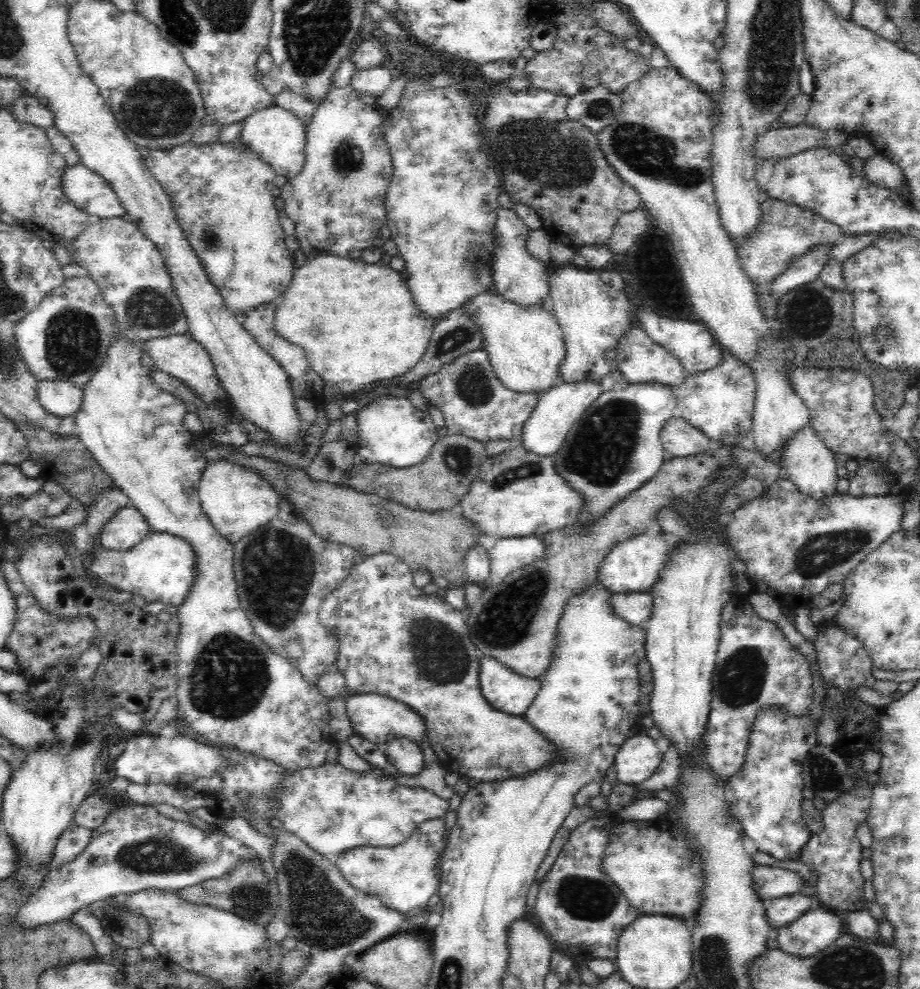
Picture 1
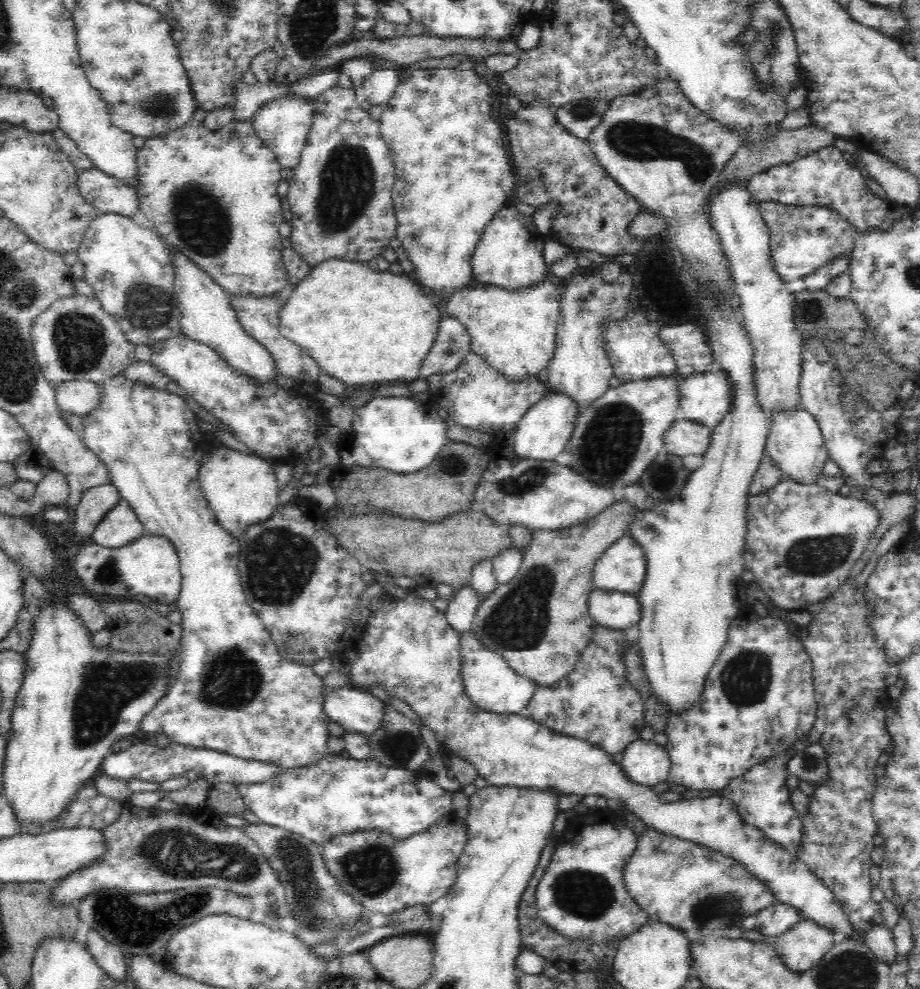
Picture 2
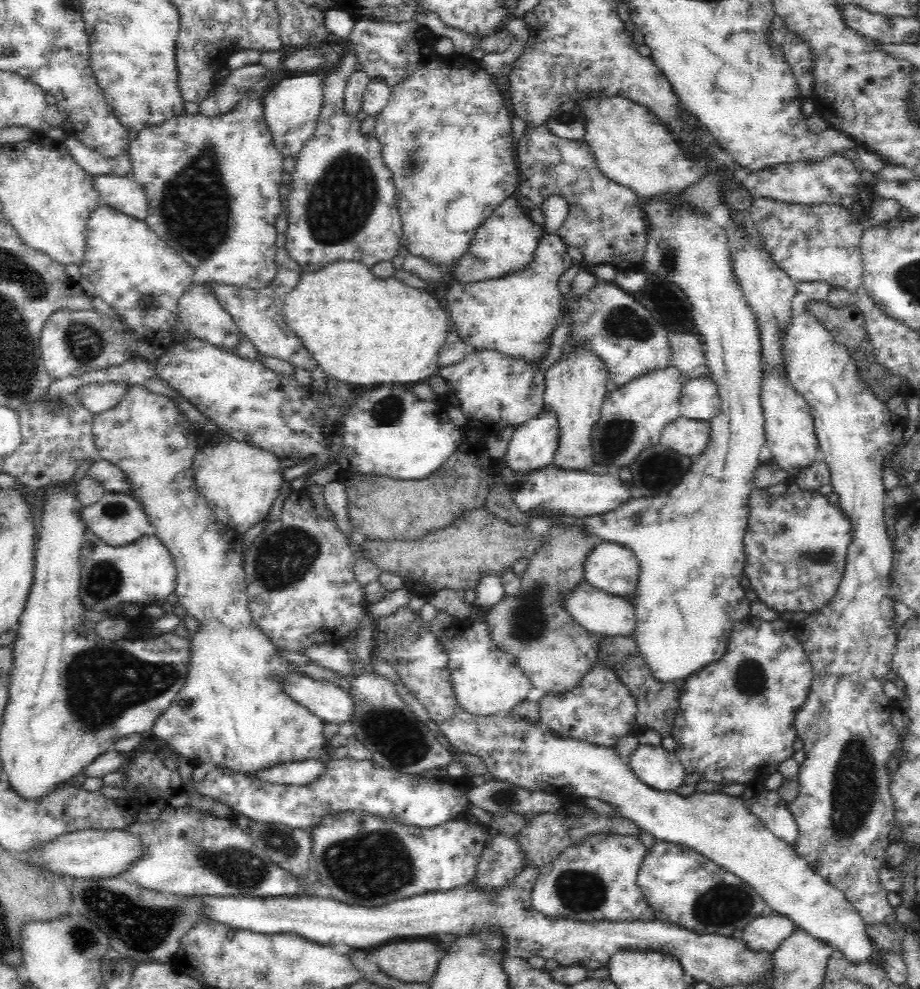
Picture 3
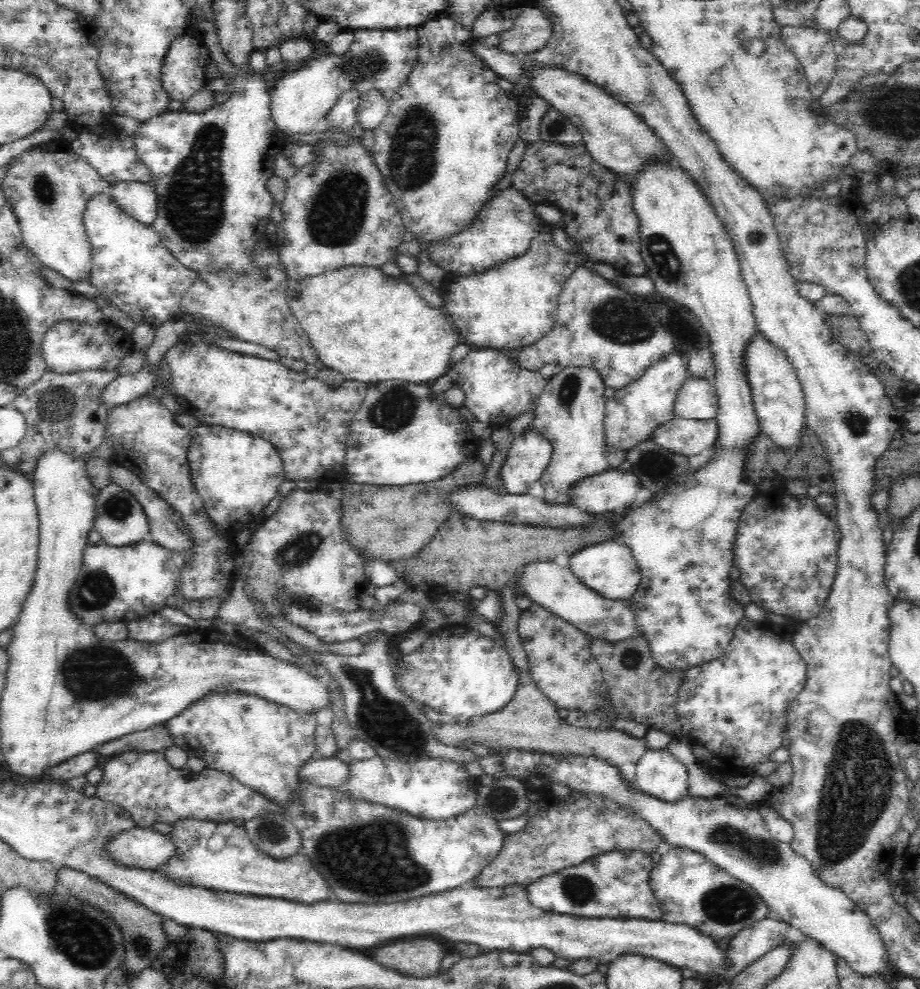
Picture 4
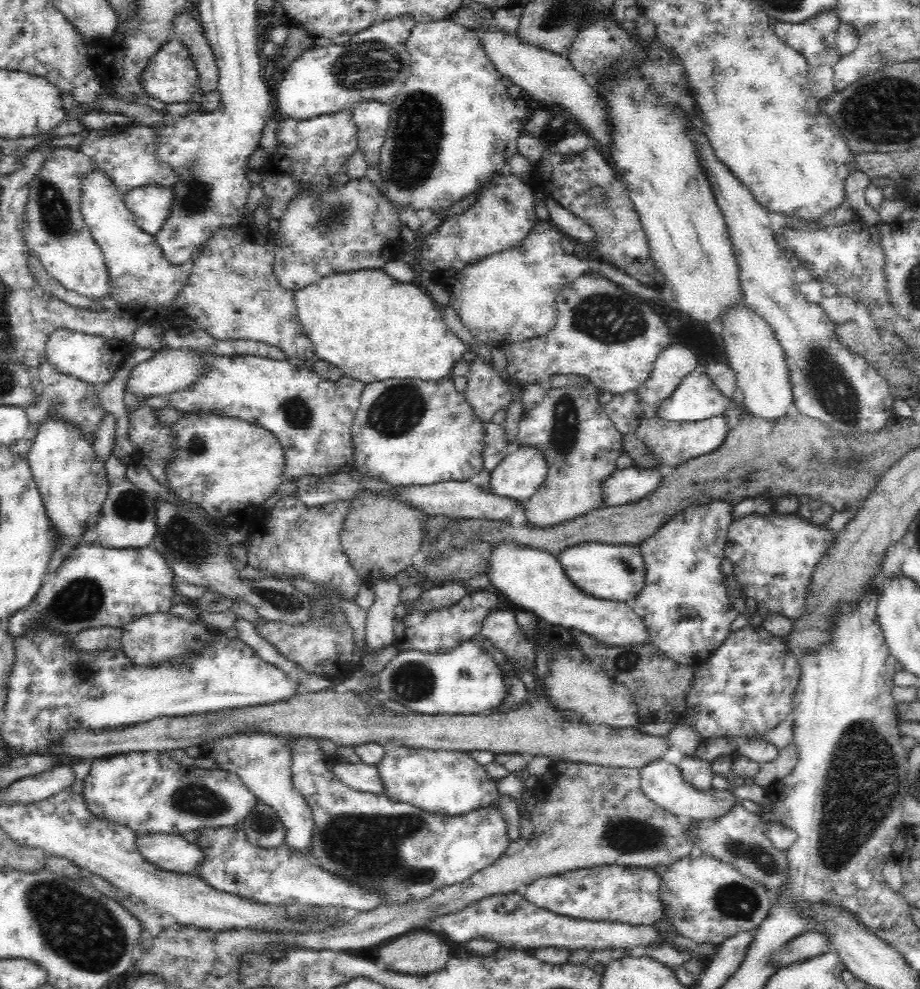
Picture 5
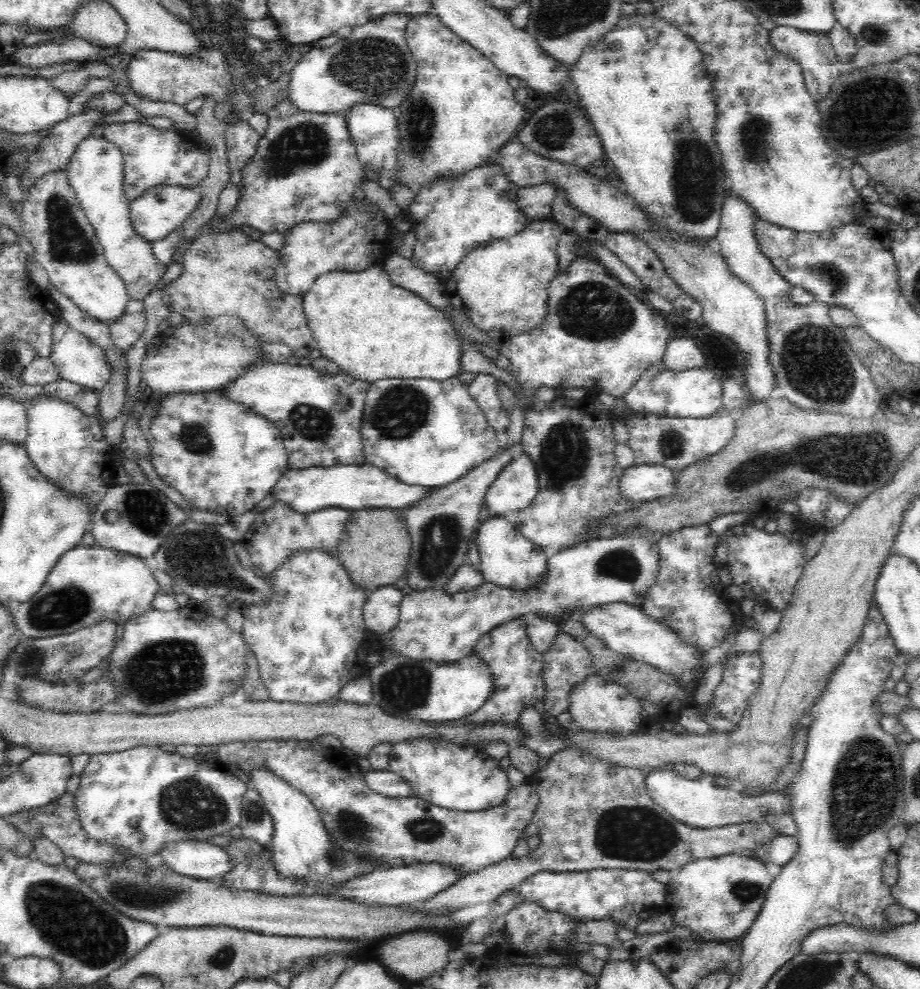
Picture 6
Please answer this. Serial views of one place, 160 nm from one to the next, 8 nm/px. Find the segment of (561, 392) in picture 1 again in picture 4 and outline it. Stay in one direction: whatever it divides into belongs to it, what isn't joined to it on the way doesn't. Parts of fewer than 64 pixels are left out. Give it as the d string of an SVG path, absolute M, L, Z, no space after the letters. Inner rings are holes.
M530 429L515 436L502 465L504 489L513 495L527 493L543 476L552 455L552 444L544 433Z

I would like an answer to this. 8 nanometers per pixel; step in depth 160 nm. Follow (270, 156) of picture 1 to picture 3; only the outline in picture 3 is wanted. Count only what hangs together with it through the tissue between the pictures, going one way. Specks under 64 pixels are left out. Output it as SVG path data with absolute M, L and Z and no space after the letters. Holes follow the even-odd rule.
M331 70L305 72L295 77L286 77L265 97L260 98L264 120L270 129L274 146L280 151L282 158L296 159L312 138L322 108L322 82L329 71Z

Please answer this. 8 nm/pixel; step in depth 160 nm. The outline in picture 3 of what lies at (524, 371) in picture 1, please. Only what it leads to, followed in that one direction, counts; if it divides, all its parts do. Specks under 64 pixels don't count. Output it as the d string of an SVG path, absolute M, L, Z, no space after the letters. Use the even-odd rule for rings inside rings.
M547 233L540 239L532 264L523 271L496 280L472 281L471 283L450 282L452 288L449 288L446 294L446 302L448 302L446 312L450 326L475 351L496 351L512 357L512 360L520 359L539 365L549 352L550 338L563 316L558 278L574 263L566 249L567 246L557 233Z

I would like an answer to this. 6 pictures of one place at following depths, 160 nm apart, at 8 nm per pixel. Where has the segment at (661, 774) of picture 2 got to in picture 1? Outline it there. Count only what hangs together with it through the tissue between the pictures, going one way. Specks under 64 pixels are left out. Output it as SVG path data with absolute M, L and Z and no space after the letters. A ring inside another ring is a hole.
M637 732L620 744L614 756L614 770L622 784L640 784L650 778L663 758L660 742Z

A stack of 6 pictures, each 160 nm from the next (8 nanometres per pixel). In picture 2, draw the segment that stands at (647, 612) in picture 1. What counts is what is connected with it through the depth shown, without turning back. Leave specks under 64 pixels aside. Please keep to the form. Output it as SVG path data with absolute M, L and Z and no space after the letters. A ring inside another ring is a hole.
M594 589L588 597L588 612L595 624L618 630L636 628L641 619L638 597L628 593Z

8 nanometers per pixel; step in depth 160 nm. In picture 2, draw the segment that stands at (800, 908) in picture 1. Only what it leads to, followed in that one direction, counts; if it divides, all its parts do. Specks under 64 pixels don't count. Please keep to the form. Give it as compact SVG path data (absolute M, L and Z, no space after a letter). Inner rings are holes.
M776 902L756 913L754 917L756 919L754 930L771 939L791 930L802 919L798 908Z

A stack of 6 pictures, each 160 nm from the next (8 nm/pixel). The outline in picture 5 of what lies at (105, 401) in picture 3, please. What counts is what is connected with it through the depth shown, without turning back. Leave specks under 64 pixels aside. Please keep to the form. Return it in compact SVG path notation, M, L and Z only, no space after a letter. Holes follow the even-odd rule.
M168 348L167 351L157 351L156 354L146 362L142 362L133 368L125 383L124 392L128 391L136 395L140 400L144 400L151 396L171 395L182 388L186 388L188 384L196 382L196 378L200 376L200 366L202 366L202 351L194 350L174 350Z

